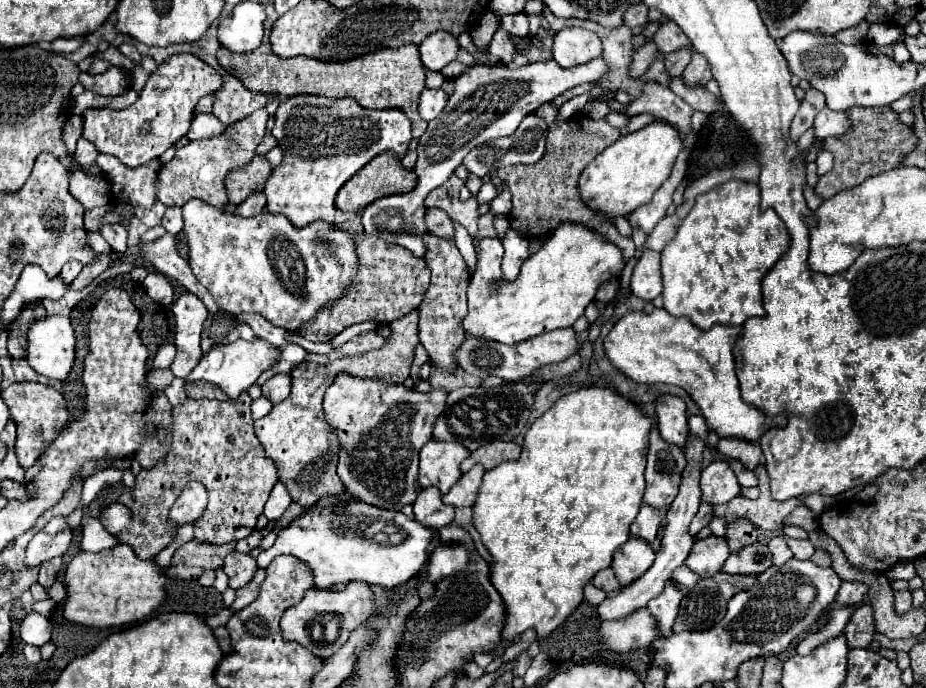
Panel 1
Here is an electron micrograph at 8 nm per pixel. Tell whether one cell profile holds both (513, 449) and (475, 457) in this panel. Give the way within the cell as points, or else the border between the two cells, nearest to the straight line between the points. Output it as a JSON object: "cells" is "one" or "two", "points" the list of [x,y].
{"cells":"one","points":[[495,453]]}

